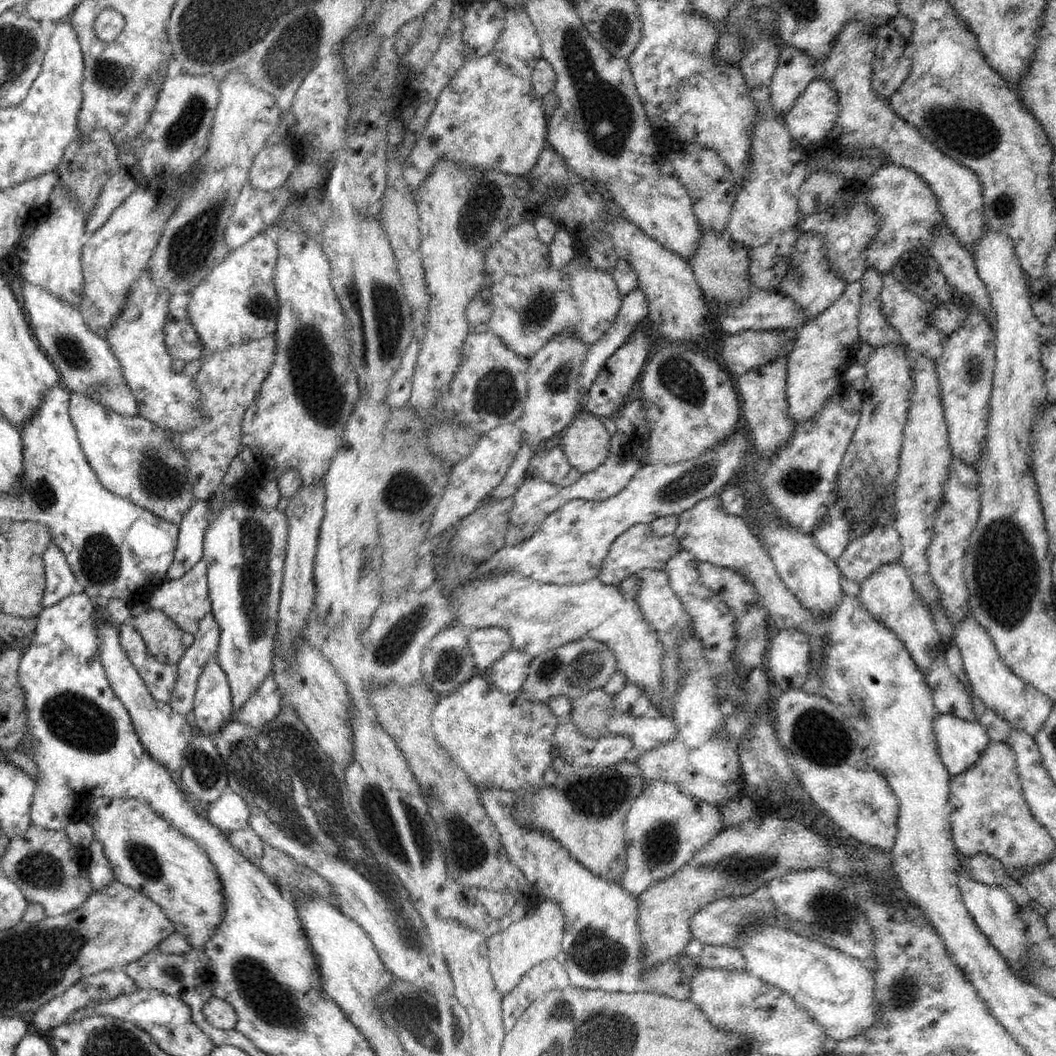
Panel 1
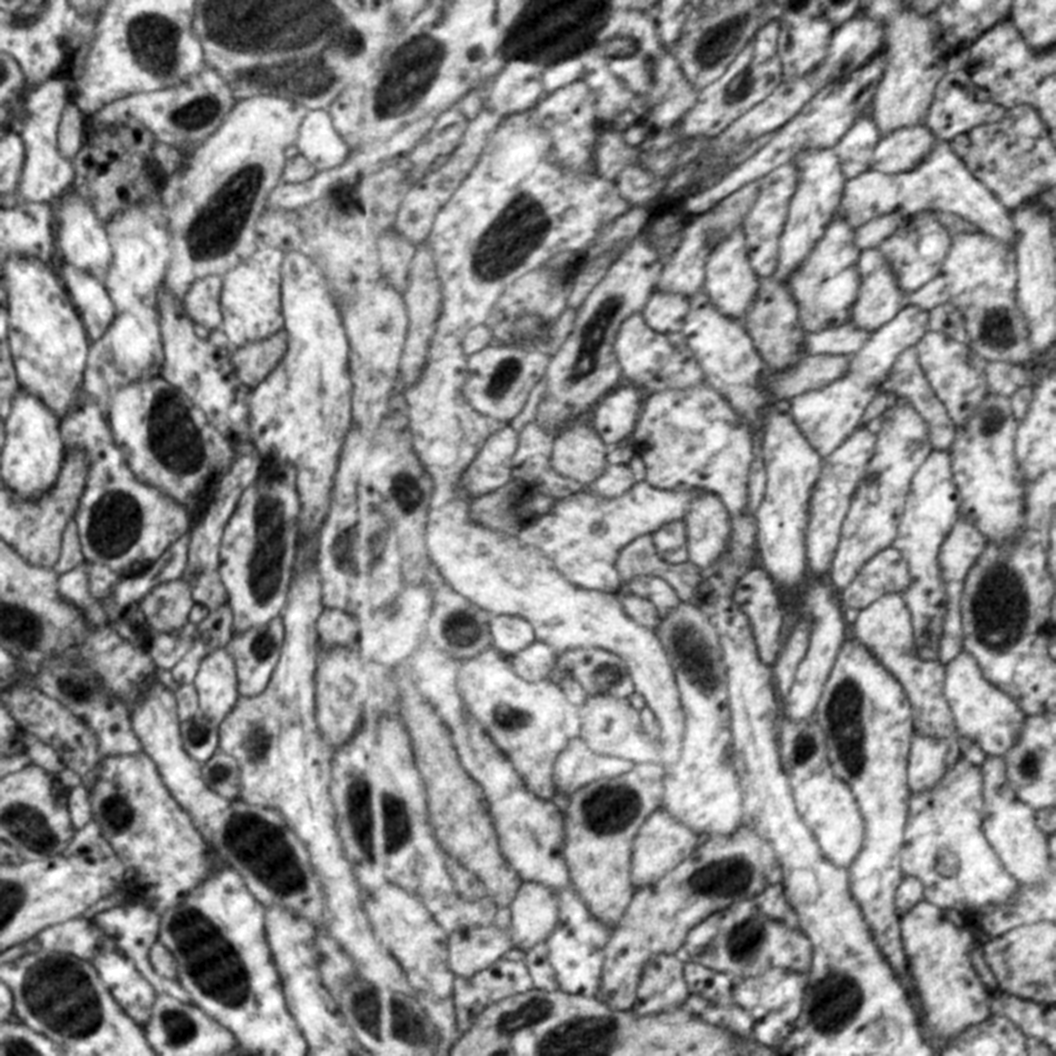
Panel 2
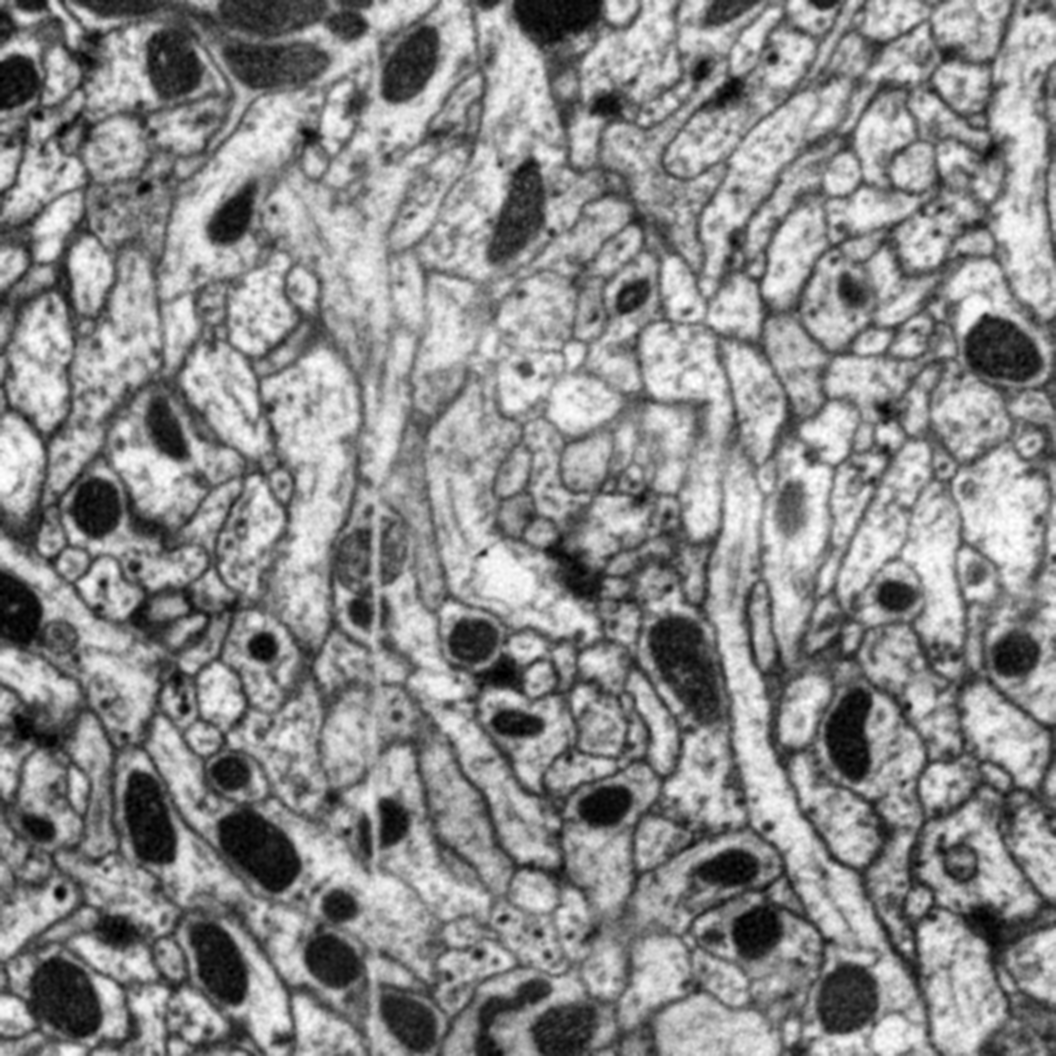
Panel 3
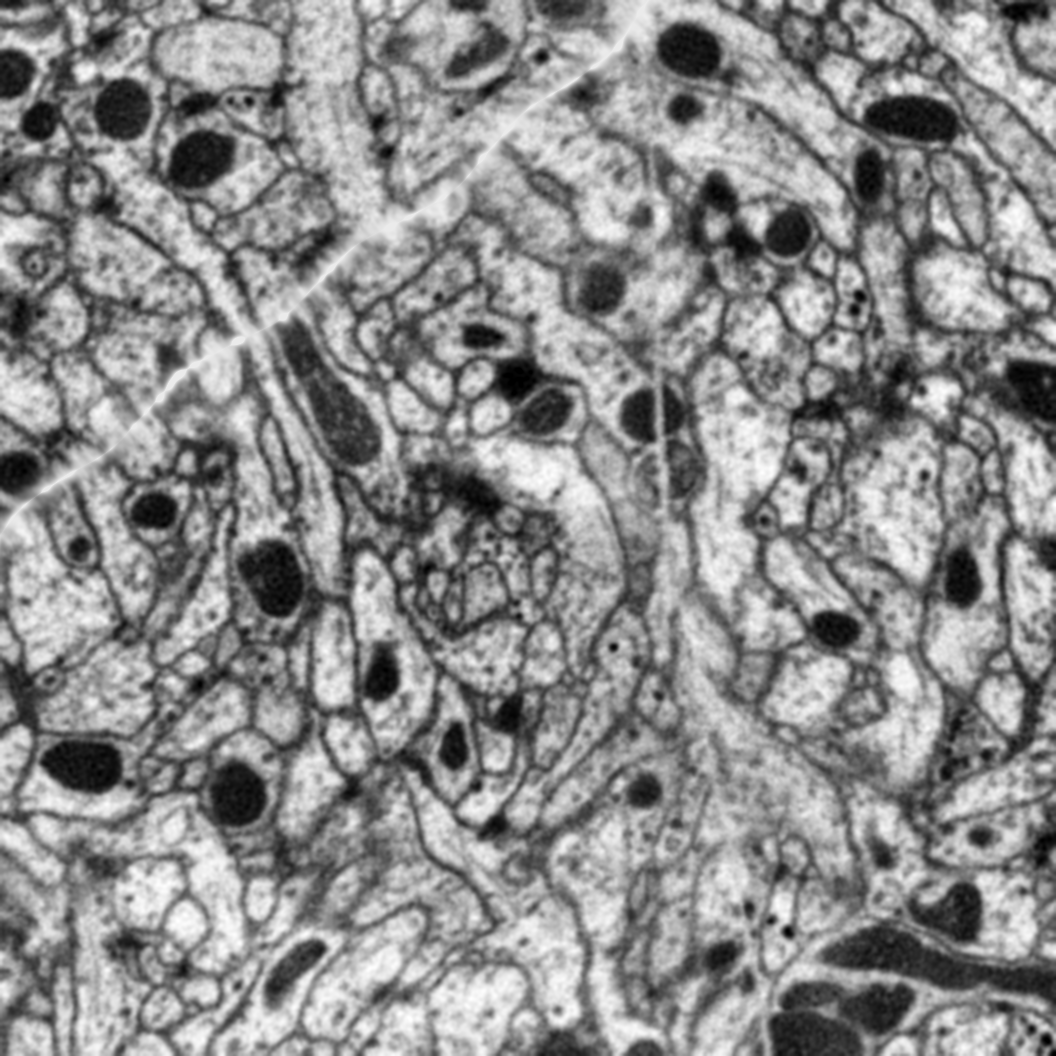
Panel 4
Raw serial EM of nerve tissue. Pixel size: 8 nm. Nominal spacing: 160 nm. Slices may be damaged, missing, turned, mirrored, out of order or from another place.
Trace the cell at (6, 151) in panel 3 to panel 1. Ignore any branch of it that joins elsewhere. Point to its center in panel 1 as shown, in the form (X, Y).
(9, 214)

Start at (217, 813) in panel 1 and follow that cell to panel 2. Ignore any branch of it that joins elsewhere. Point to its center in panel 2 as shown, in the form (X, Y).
(219, 773)

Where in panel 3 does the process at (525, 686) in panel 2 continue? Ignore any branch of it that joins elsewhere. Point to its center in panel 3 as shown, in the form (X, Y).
(533, 733)

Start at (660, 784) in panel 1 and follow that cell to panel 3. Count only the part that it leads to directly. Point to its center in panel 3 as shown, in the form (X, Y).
(659, 841)

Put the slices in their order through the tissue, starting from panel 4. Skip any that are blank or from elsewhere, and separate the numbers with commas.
4, 3, 2, 1

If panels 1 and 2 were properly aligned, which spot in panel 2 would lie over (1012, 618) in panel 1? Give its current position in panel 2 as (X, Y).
(995, 633)

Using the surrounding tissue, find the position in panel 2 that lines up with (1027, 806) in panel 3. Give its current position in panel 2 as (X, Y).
(1014, 799)

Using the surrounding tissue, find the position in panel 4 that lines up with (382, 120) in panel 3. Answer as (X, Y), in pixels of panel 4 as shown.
(736, 911)

